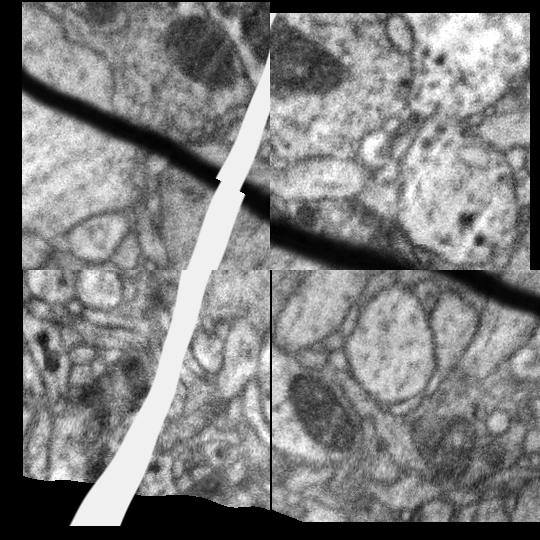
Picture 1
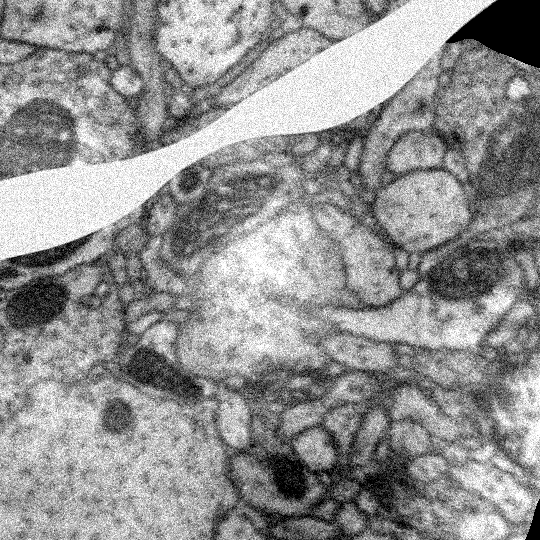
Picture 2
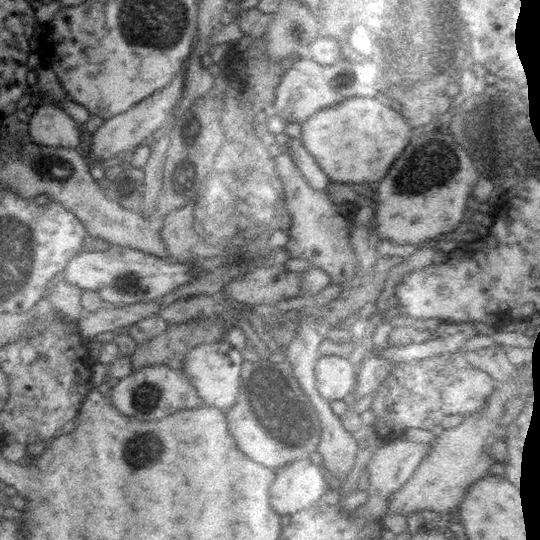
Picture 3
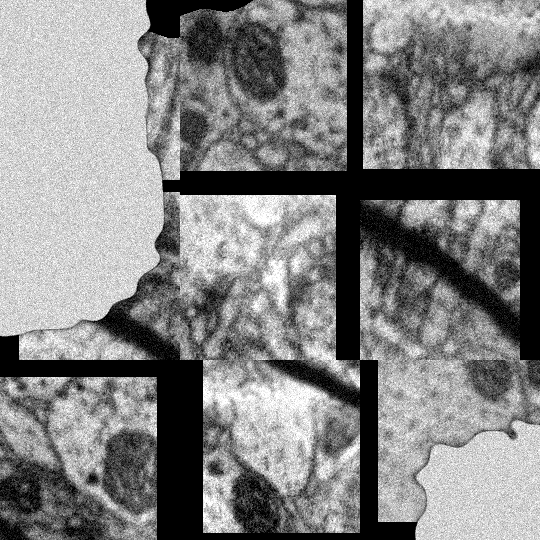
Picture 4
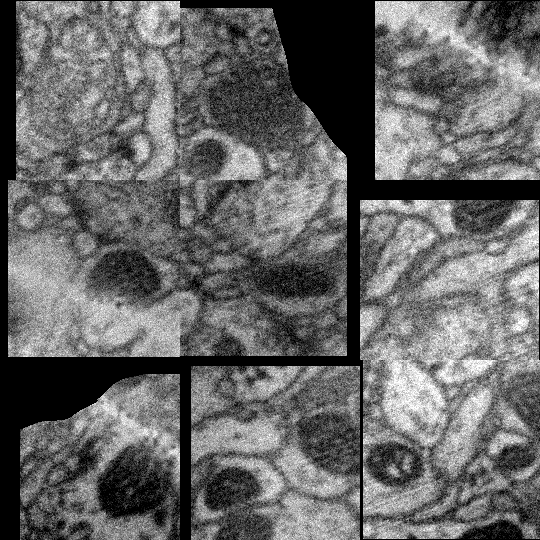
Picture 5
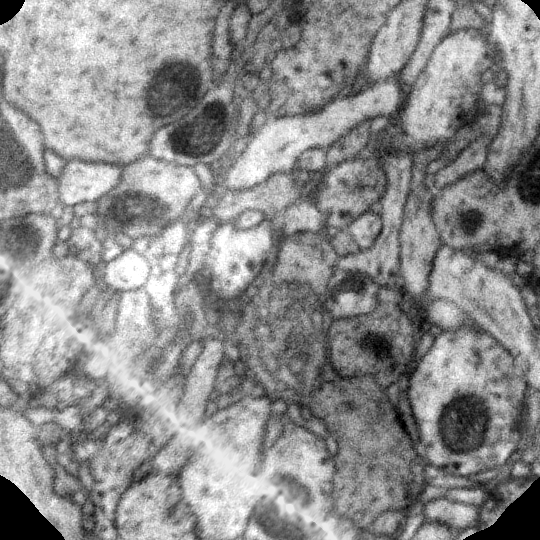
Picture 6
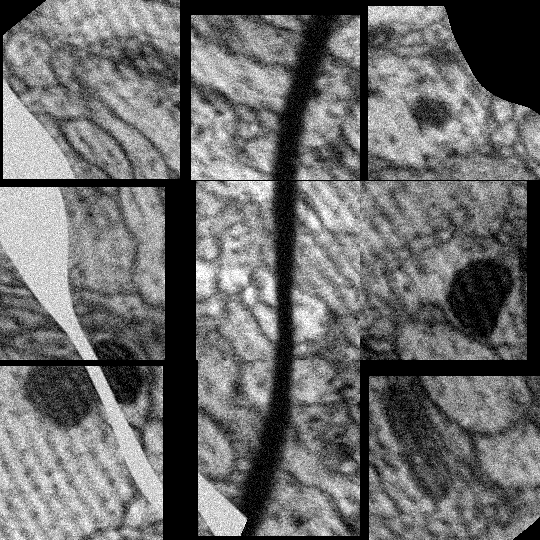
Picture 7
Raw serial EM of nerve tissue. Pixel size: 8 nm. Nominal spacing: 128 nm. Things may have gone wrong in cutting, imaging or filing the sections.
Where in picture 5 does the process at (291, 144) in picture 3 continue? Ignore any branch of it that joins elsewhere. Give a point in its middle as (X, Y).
(160, 121)

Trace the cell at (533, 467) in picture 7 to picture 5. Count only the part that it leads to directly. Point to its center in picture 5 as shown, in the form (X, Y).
(222, 176)

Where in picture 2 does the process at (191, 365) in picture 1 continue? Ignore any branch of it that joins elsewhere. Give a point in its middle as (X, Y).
(342, 422)

